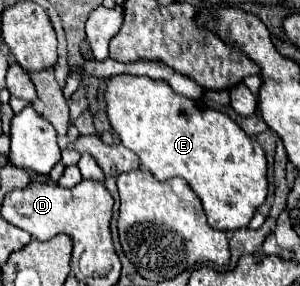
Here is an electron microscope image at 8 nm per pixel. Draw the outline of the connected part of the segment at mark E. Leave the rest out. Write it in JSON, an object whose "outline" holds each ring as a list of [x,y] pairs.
{"outline":[[[112,76],[106,80],[104,90],[106,114],[108,120],[118,134],[120,142],[130,148],[144,168],[152,172],[158,180],[168,180],[172,176],[184,178],[198,198],[204,204],[204,212],[208,216],[208,224],[216,230],[238,230],[248,226],[256,208],[266,200],[268,182],[266,182],[266,156],[258,142],[248,138],[244,130],[226,114],[218,110],[202,110],[198,102],[188,100],[184,96],[174,94],[168,82],[154,80],[148,76]]]}

